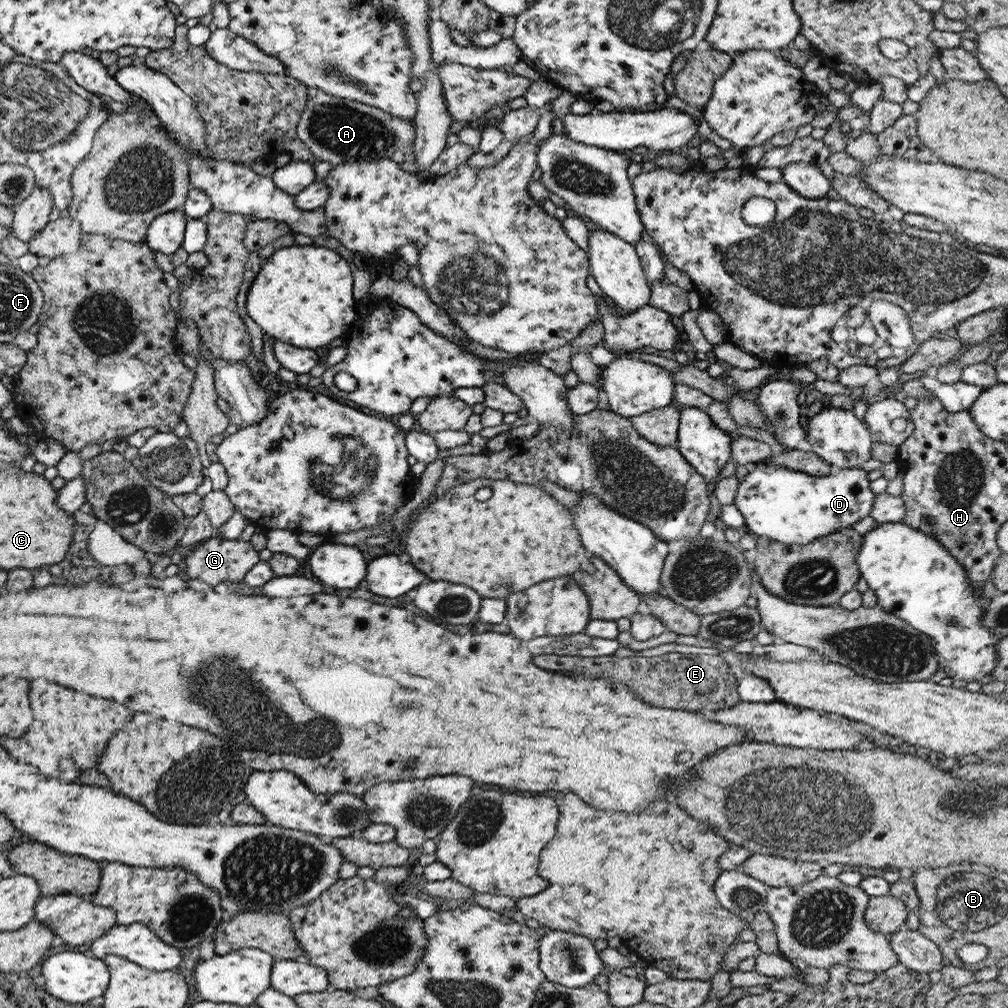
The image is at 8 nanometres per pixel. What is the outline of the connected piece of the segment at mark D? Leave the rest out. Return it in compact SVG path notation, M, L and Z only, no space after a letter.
M767 460L749 466L748 473L738 482L733 499L735 508L744 520L745 531L756 537L765 537L785 544L807 544L837 529L851 527L854 522L867 516L875 494L869 490L866 472L857 467L837 469L827 476L811 476L779 465L766 463Z

